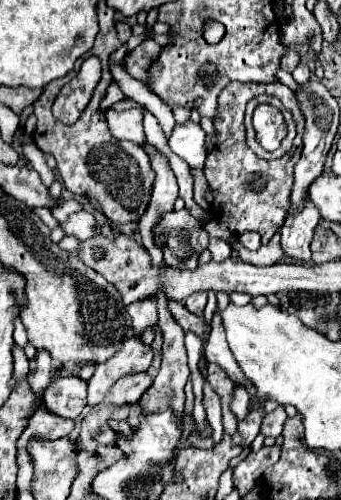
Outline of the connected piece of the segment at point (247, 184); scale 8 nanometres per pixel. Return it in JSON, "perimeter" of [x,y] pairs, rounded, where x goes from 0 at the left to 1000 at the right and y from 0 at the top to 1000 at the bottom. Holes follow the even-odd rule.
{"perimeter":[[[677,166],[642,198],[642,226],[630,274],[607,274],[607,326],[601,326],[601,354],[607,370],[625,386],[625,406],[613,414],[613,426],[666,446],[672,458],[707,462],[754,462],[765,470],[765,486],[783,490],[789,478],[818,462],[848,410],[853,410],[853,374],[859,374],[859,334],[871,318],[883,314],[889,294],[889,270],[894,270],[894,234],[883,226],[883,214],[871,206],[871,194],[853,186],[848,174],[830,166],[795,166],[789,174],[765,174],[754,166]],[[754,186],[795,186],[812,190],[830,210],[859,226],[871,246],[871,274],[859,282],[859,294],[842,310],[806,322],[771,322],[718,286],[718,254],[713,254],[713,214],[724,202]]]}

